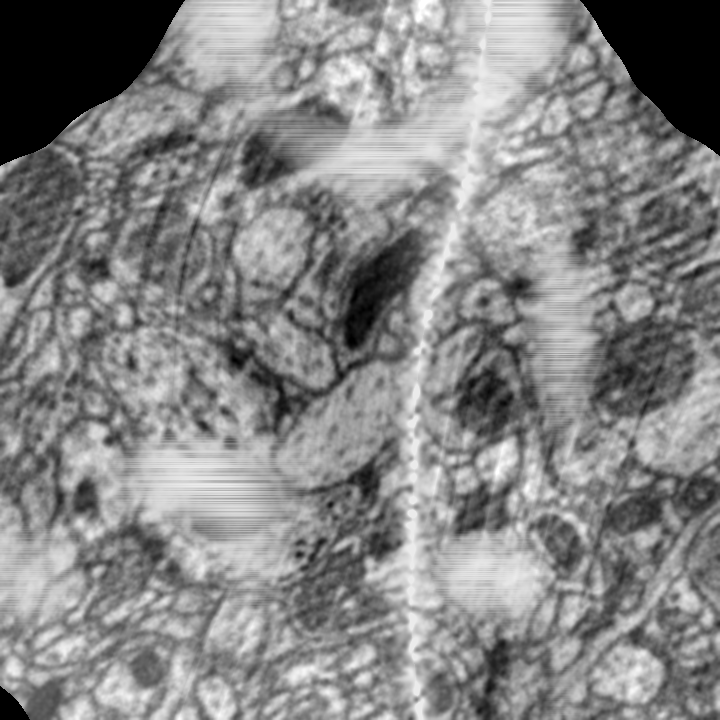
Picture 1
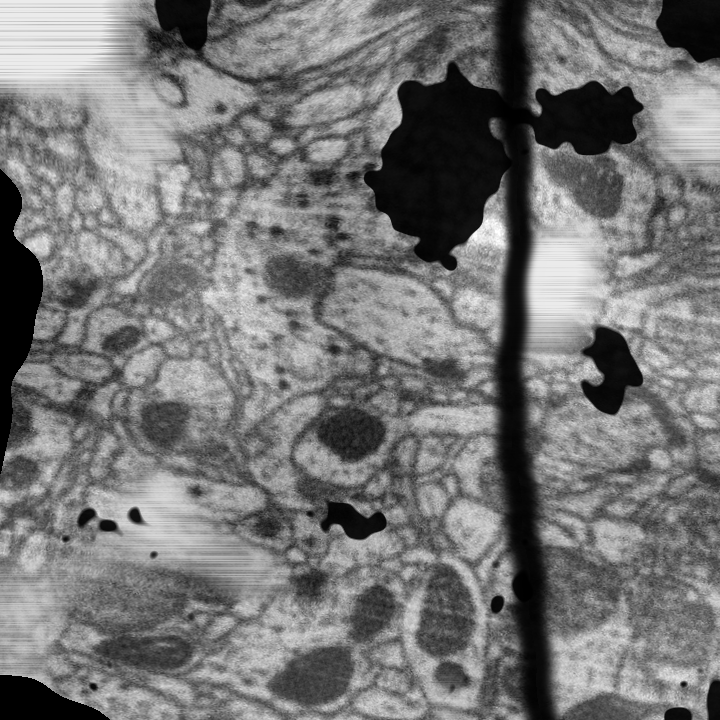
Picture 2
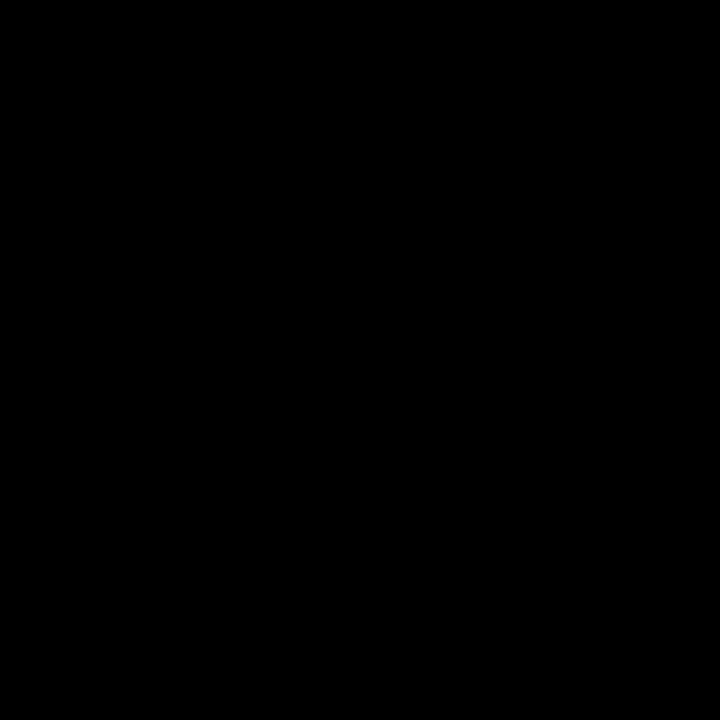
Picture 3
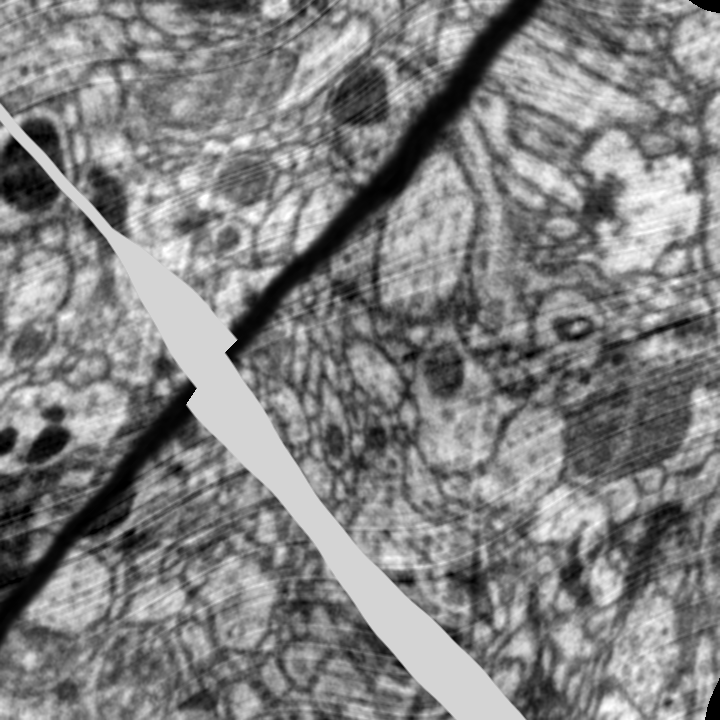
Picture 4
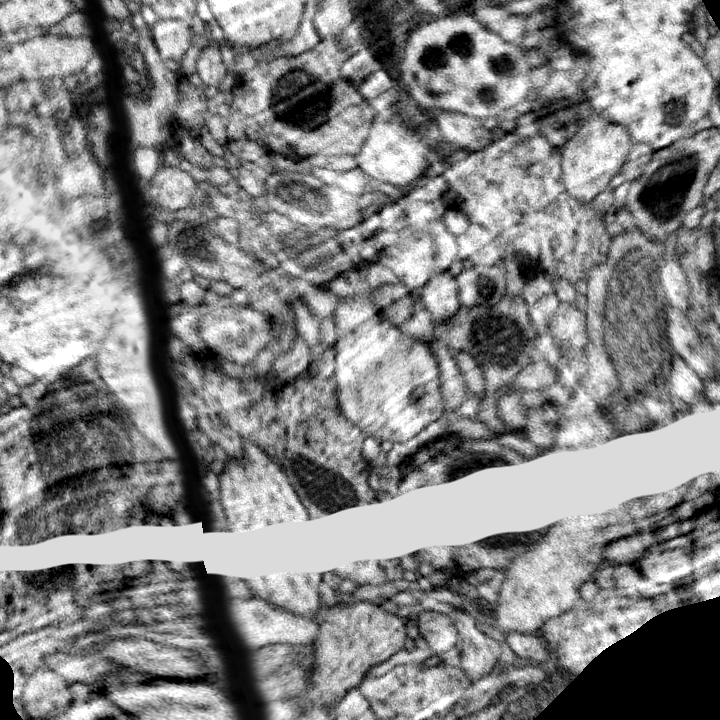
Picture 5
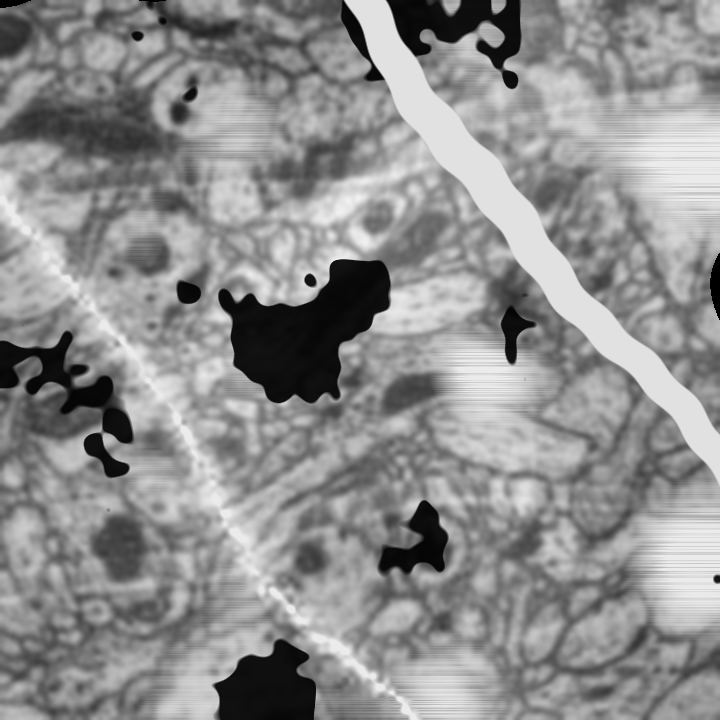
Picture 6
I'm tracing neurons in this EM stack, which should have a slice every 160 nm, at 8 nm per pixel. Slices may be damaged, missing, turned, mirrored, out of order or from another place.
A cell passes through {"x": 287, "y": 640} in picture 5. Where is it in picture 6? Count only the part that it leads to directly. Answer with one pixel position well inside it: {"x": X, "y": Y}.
{"x": 527, "y": 493}

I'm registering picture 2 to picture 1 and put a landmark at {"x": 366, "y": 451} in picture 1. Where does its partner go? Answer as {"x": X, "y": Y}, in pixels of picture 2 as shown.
{"x": 430, "y": 362}

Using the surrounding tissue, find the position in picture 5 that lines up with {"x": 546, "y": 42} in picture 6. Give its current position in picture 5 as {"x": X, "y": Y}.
{"x": 642, "y": 367}

